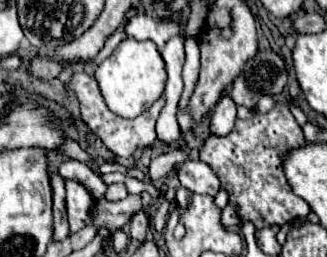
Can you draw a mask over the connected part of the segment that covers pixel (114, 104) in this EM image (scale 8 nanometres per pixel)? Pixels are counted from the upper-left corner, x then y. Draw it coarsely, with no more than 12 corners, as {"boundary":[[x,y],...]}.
{"boundary":[[125,39],[95,71],[107,107],[133,119],[165,89],[157,45]]}

